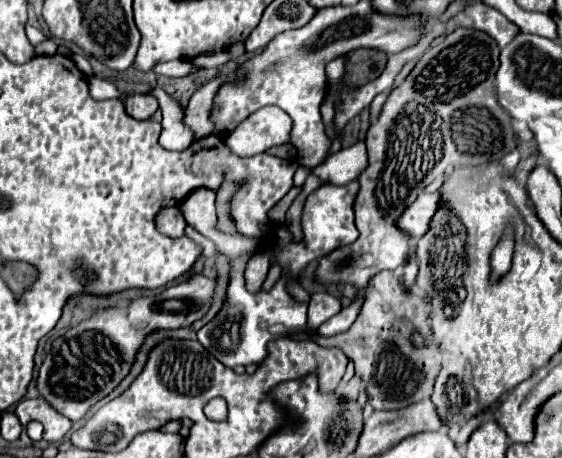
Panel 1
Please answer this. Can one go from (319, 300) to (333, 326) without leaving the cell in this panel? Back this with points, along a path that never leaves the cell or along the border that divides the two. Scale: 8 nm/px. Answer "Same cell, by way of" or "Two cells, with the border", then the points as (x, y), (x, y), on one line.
Two cells, with the border (314, 332), (324, 322), (336, 317), (343, 308)

